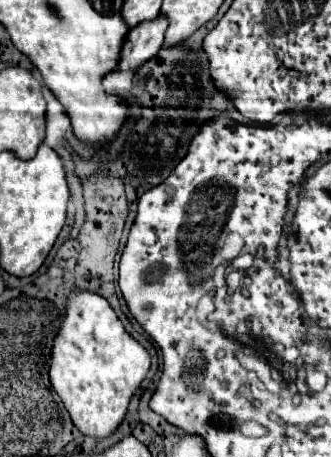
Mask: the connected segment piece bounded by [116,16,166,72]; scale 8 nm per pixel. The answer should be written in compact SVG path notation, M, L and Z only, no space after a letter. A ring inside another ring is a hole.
M162 16L132 28L126 36L116 68L136 72L144 62L148 62L158 54L158 50L164 44L164 32L166 32L166 18Z

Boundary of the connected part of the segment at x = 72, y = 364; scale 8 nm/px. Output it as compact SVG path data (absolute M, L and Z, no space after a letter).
M76 288L66 300L66 316L52 344L50 384L66 406L74 426L86 434L104 438L114 432L128 410L128 402L150 368L150 354L118 320L106 298Z

